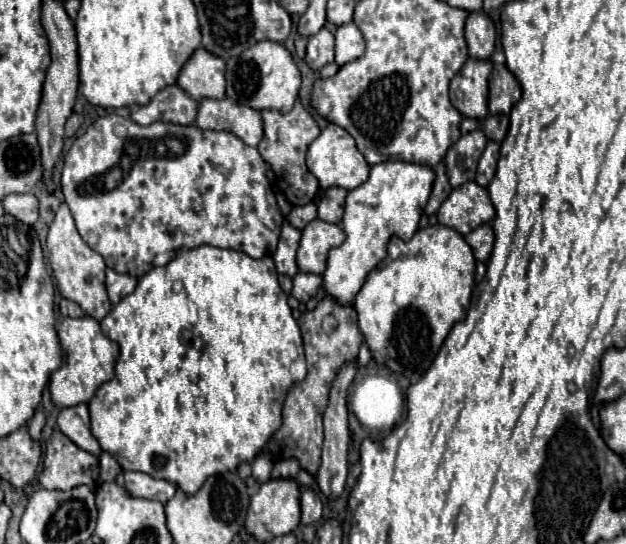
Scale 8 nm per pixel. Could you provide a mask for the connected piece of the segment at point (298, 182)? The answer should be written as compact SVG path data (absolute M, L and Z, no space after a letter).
M296 103L288 113L270 111L270 109L262 111L262 123L264 123L264 139L258 145L258 153L262 155L266 165L274 171L280 191L294 207L310 203L318 191L318 181L316 177L312 177L312 173L308 173L304 157L306 157L308 145L320 135L320 129L314 117L300 103Z

